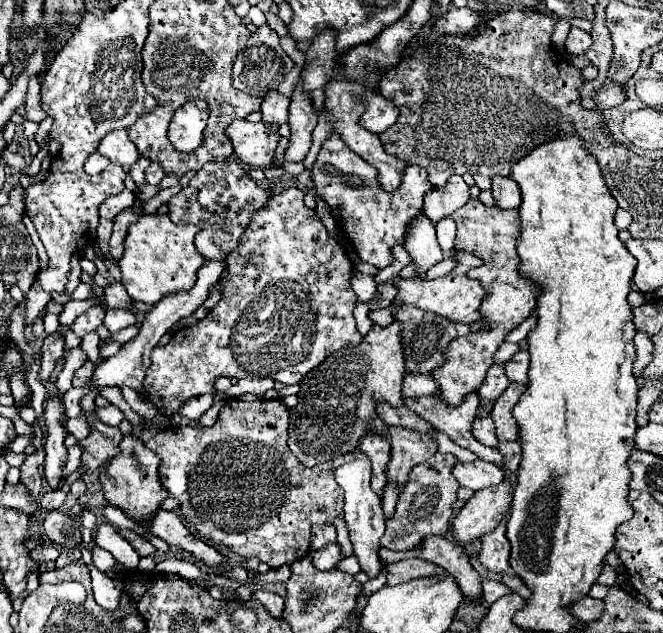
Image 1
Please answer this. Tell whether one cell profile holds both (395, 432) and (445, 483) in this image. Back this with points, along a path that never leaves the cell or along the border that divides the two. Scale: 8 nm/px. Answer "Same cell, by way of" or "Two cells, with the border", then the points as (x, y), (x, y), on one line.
Two cells, with the border (401, 490), (404, 490), (404, 487), (408, 484), (409, 474), (412, 472), (412, 469), (416, 465), (427, 461), (437, 452)

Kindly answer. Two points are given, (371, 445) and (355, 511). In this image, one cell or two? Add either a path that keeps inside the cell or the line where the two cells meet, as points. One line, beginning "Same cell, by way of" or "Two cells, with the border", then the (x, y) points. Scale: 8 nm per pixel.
Two cells, with the border (359, 448), (368, 456), (369, 462), (371, 463), (371, 488), (374, 490), (374, 493), (378, 494), (378, 497), (380, 497), (381, 500)

